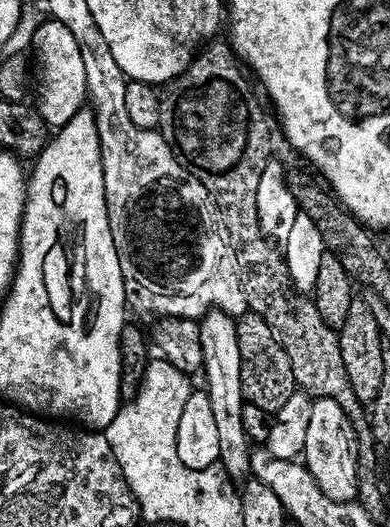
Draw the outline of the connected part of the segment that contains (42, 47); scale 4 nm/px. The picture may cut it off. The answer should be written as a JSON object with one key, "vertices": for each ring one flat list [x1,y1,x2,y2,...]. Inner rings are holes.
{"vertices":[[45,17,39,23,30,43,30,50,40,57,40,66,44,71,39,71,40,98,38,103,41,118,49,127,59,128,70,120,85,105,88,89,86,88,86,64,82,64,82,52,78,52,78,43,66,24,62,24,57,18],[61,66,60,71,56,69]]}

